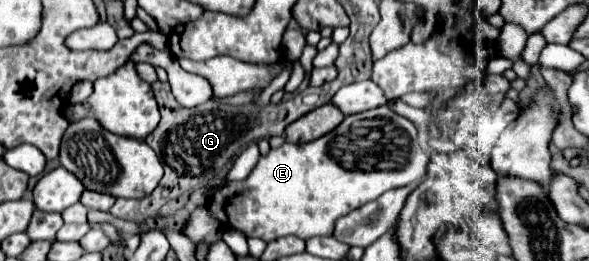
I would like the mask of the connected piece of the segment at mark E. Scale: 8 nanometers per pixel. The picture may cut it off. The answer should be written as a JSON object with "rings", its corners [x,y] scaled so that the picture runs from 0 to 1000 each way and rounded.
{"rings":[[[657,398],[654,406],[643,406],[640,421],[620,421],[613,437],[596,437],[596,444],[586,444],[586,460],[559,513],[538,529],[535,544],[521,544],[521,552],[491,552],[484,544],[477,567],[470,575],[460,575],[453,598],[443,598],[433,651],[423,667],[419,690],[413,697],[385,697],[368,743],[362,743],[355,759],[355,797],[358,812],[382,858],[382,866],[392,866],[392,874],[402,874],[402,881],[413,881],[423,912],[426,904],[436,904],[436,912],[447,912],[450,927],[457,920],[467,920],[467,912],[477,912],[477,904],[508,904],[514,920],[525,920],[531,904],[562,904],[565,897],[565,851],[572,851],[572,835],[593,820],[593,805],[603,805],[606,789],[616,789],[620,774],[630,774],[633,759],[643,759],[650,736],[664,728],[664,720],[677,720],[677,713],[691,713],[691,705],[701,705],[701,697],[715,697],[722,682],[722,636],[728,628],[728,590],[711,559],[708,544],[708,490],[701,483],[701,467],[694,467],[691,452],[671,437]]]}

